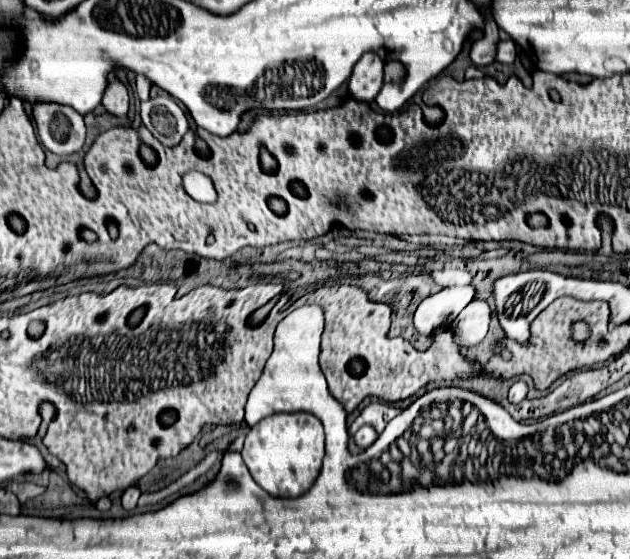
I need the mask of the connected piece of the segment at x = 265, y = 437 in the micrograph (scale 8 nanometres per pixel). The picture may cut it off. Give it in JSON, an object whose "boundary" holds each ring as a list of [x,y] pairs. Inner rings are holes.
{"boundary":[[[275,413],[251,427],[245,445],[243,461],[253,479],[273,497],[299,497],[317,479],[325,457],[323,425],[311,413]]]}

